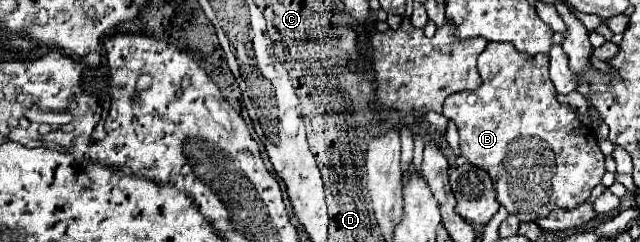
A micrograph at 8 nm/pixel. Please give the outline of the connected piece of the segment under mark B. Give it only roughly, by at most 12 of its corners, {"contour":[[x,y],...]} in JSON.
{"contour":[[489,42],[443,116],[521,222],[601,182],[549,54]]}

